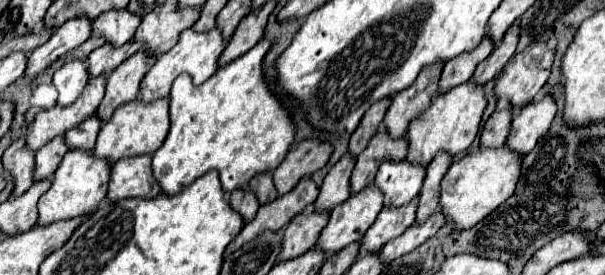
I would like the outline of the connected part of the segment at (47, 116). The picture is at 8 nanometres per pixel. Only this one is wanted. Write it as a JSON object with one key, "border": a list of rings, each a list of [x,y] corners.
{"border":[[[106,76],[92,78],[84,94],[72,106],[66,106],[66,108],[54,106],[50,110],[38,112],[26,134],[26,148],[36,152],[52,138],[64,136],[68,130],[84,122],[84,118],[90,118],[92,114],[96,114],[96,108],[104,96],[104,86],[106,86]]]}

